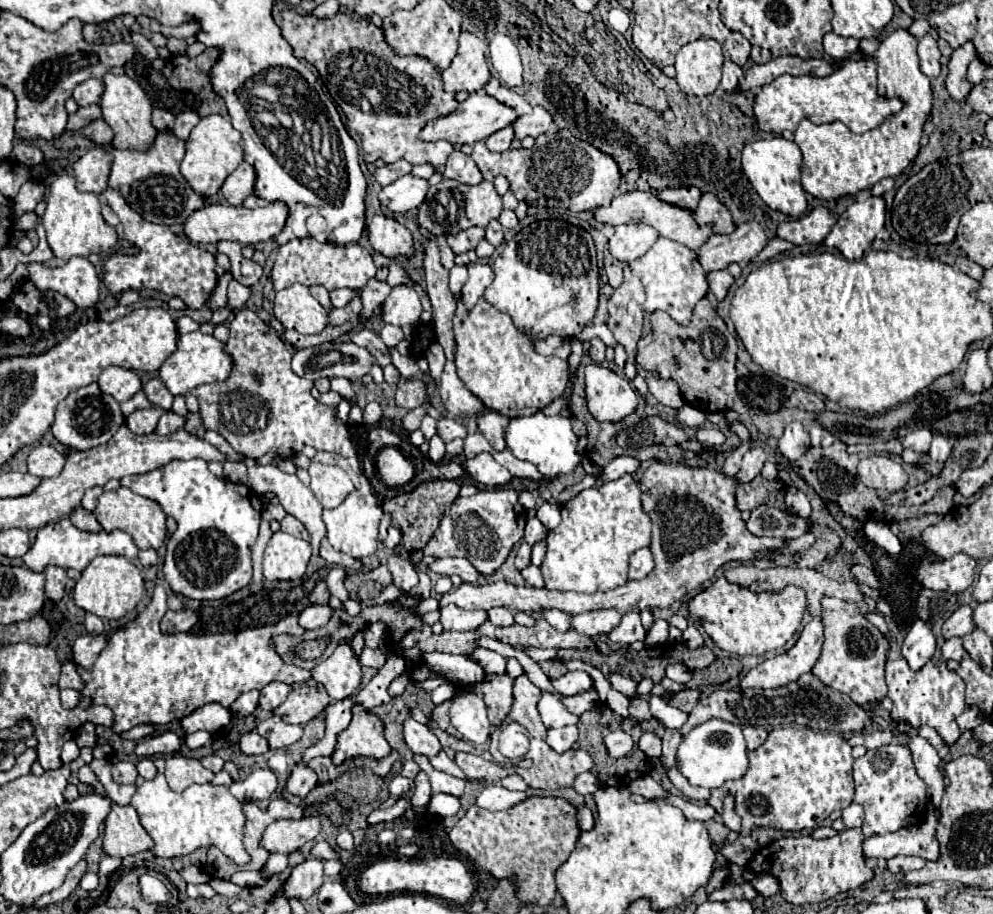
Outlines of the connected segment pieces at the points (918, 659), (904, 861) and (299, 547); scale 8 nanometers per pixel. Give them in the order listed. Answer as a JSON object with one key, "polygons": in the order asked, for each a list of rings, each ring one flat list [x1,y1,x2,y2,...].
{"polygons":[[[915,619,905,635,905,643,903,643,903,649,901,649,903,657,907,659,909,667,911,669,921,669,935,653,935,635,931,631,931,627,921,621,921,619]],[[897,855,893,859,887,861,889,863,889,871,891,873,907,873,907,871,913,871,913,869,921,869,925,865,923,859,917,859,917,857,905,857,905,855]],[[283,531,273,533,263,557,263,577,267,581,301,579,311,557,311,549,311,543,303,539,297,539]]]}

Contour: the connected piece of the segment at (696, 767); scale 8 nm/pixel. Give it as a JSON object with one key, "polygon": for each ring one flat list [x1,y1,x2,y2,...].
{"polygon":[[709,719,703,725,697,725,677,749,677,769,689,779,691,785,707,789,721,787,725,781,741,779,749,769,747,745,741,727,721,719]]}

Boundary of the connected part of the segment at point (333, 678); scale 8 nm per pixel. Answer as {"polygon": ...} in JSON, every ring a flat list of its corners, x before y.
{"polygon":[[343,639,327,661,321,661,313,671,313,679,321,683,333,701,351,697,361,685,361,663,351,649,351,639]]}

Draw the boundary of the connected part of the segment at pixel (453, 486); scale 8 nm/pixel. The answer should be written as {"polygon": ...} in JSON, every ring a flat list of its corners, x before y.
{"polygon":[[435,479,435,481,425,481,413,491,399,495,399,497,393,497,382,504,383,511,389,513,393,523,399,525,402,533,401,544,407,551,415,551,415,549,425,547,425,543,433,537,435,529,439,527,441,517,451,507,451,503,457,499,459,489,461,489,461,485,457,481]]}

